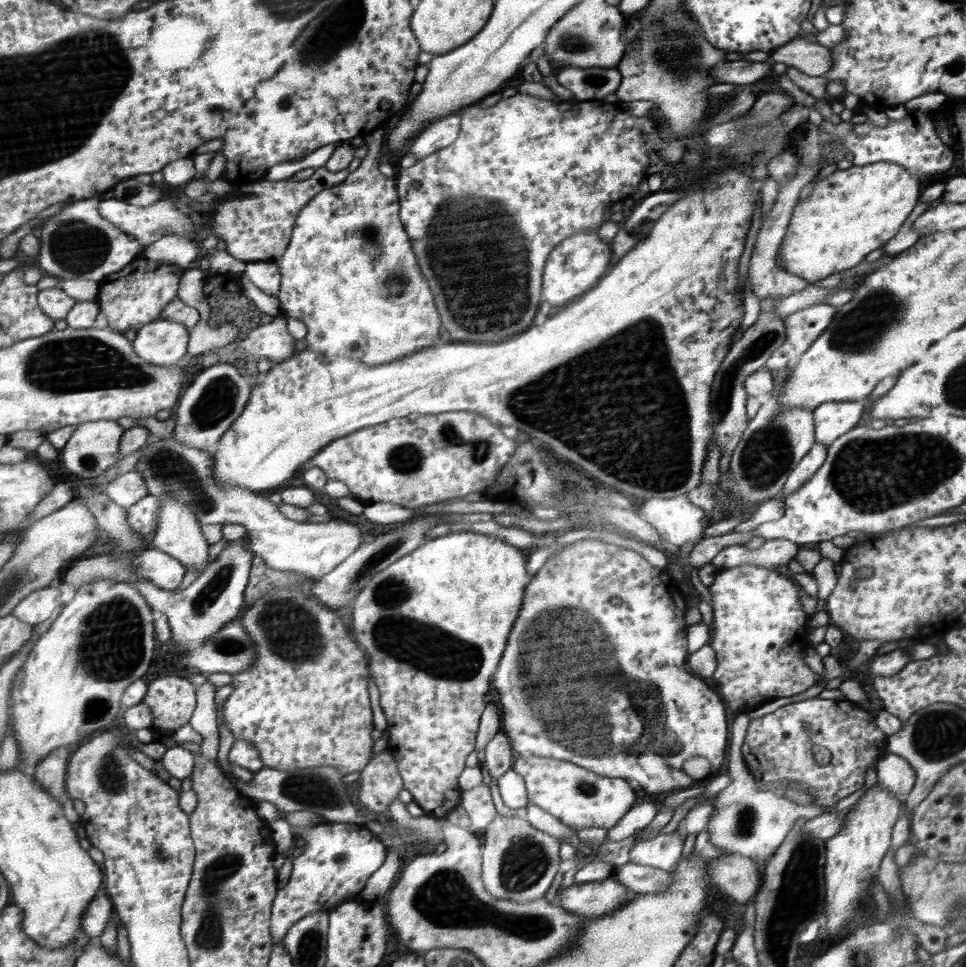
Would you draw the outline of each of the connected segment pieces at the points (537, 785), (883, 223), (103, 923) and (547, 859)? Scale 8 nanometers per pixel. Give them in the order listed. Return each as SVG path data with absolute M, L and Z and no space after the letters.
M526 754L516 758L511 769L524 779L530 803L547 810L564 824L578 830L591 826L608 830L636 802L636 794L628 786L626 778L598 775L572 762Z
M878 162L867 166L852 166L846 170L836 170L824 180L815 182L812 195L795 207L794 216L787 228L778 257L784 270L804 278L808 284L814 284L834 272L848 271L858 266L876 248L882 248L902 226L908 214L914 210L920 196L918 177L910 170L892 162Z
M102 888L98 896L92 901L90 909L83 918L83 928L91 940L97 940L103 936L116 912L113 899L105 888Z
M515 815L497 817L484 832L483 882L496 898L512 902L530 902L544 897L550 890L560 866L560 842L551 834L538 830L526 818Z

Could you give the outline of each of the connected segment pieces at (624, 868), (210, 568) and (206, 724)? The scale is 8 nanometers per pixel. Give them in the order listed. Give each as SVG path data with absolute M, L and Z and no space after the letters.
M630 861L616 868L612 878L632 892L640 894L666 892L673 883L673 876L669 871Z
M245 540L231 541L232 545L226 547L213 562L204 569L198 577L182 591L169 591L156 586L154 582L150 582L145 578L133 578L134 588L139 589L139 593L152 605L154 610L157 610L159 615L166 614L168 616L168 624L172 631L171 642L177 644L181 648L200 647L206 643L212 635L216 635L227 623L230 623L230 618L236 618L240 608L242 608L242 596L244 588L248 584L248 576L252 576L251 566L256 556L255 551L250 547L245 546Z
M210 683L197 687L197 704L190 717L190 728L203 736L201 755L204 760L215 762L220 766L216 754L218 752L219 726L216 717L217 706L214 705L216 688Z

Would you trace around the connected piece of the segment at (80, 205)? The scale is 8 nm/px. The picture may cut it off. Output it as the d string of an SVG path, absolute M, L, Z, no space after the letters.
M92 197L86 200L73 200L69 208L60 214L45 220L42 229L43 250L39 257L39 266L42 266L50 275L62 278L102 281L114 273L119 273L124 266L130 264L136 258L144 254L146 245L142 246L131 234L120 230L116 224L103 218L100 214L100 197Z

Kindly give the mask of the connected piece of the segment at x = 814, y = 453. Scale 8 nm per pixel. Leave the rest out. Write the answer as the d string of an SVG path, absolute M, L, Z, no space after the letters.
M815 443L812 446L807 456L799 462L794 472L787 478L787 482L779 495L782 500L787 494L794 492L794 489L801 487L812 478L812 475L824 464L827 457L826 449L827 447L820 443Z

